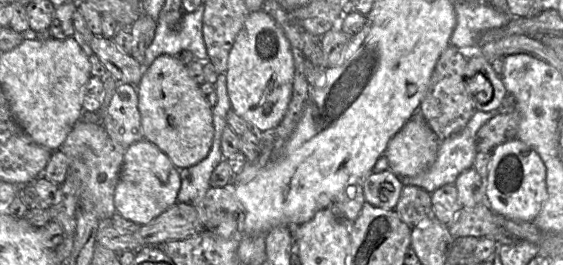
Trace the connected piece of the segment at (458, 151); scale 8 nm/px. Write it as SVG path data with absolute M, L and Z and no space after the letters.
M477 110L461 132L440 142L432 166L416 177L402 178L403 185L414 185L431 194L446 184L454 184L463 171L473 167L478 153L475 146L476 134L496 114L497 110Z

